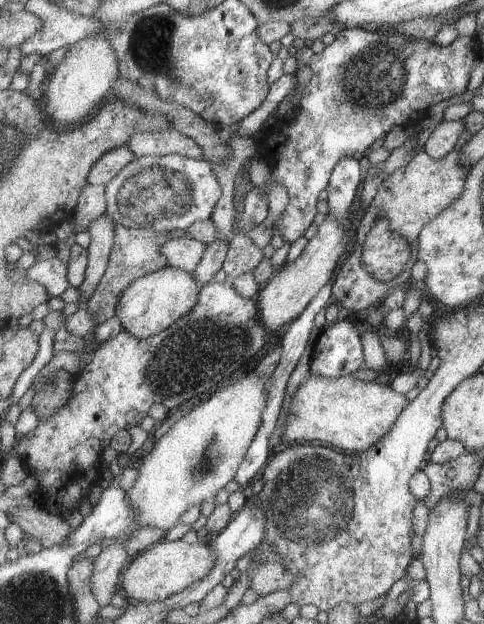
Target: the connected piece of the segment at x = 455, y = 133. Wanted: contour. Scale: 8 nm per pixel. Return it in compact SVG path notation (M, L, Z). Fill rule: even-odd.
M444 119L435 126L423 148L430 154L430 157L442 159L452 149L456 149L456 143L462 137L464 129L466 129L464 120L448 121Z

